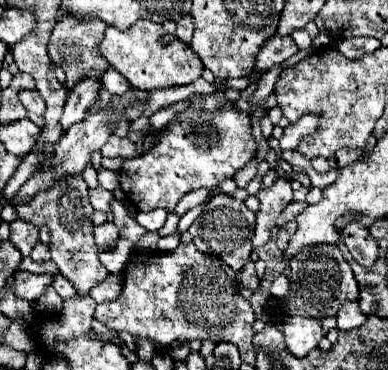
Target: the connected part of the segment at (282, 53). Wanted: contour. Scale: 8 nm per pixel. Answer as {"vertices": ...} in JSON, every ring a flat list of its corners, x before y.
{"vertices":[[274,34,260,50,258,58,256,58,256,66,254,70,270,70,276,64,282,64,284,60,288,60,290,56,294,56,298,52,296,42,290,36,280,36]]}

